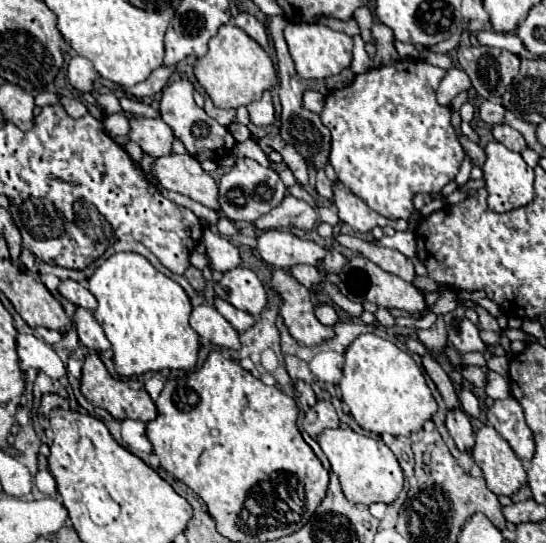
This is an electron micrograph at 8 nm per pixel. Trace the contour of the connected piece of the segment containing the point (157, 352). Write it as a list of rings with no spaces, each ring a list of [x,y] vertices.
[[[133,252],[113,254],[89,278],[89,290],[99,302],[93,316],[111,342],[119,376],[157,372],[163,368],[195,368],[199,336],[189,326],[189,296],[177,282],[155,270],[147,258]]]

